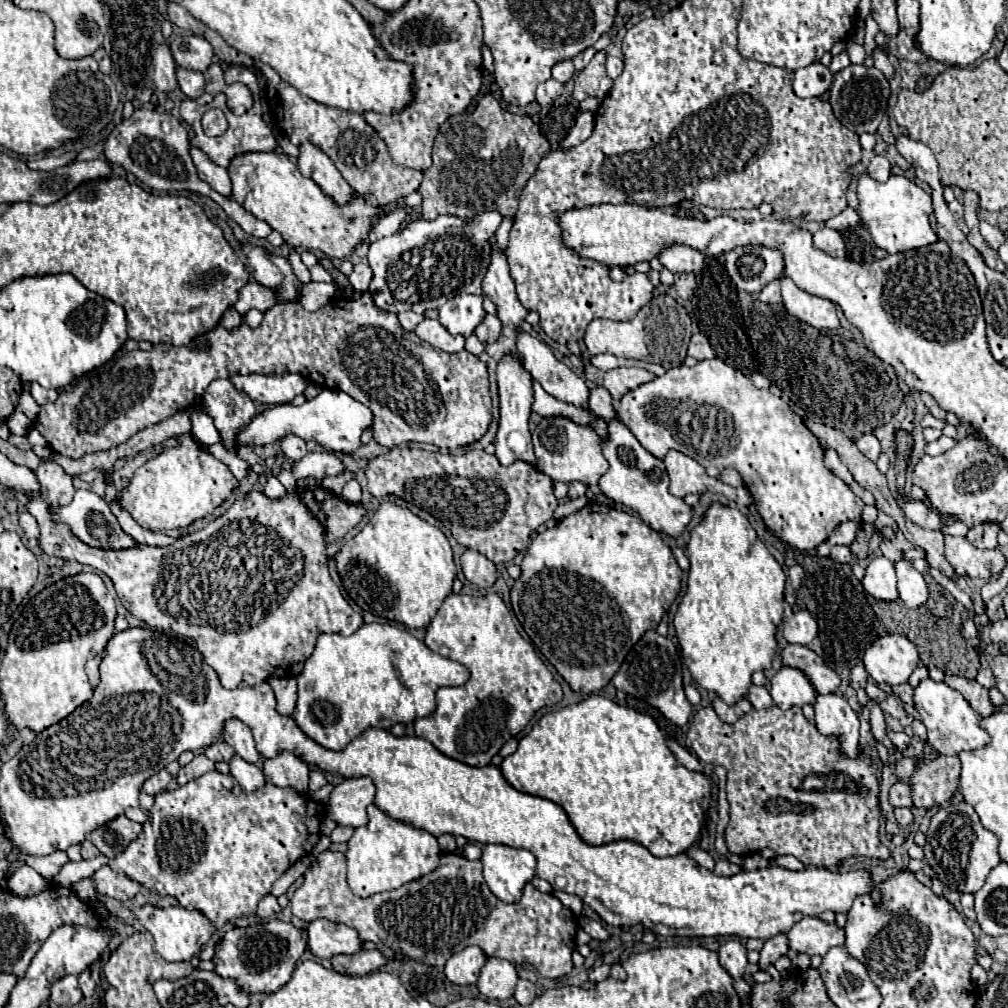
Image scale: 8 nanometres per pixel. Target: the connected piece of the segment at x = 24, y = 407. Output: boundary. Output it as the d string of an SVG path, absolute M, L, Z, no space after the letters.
M24 390L22 392L22 396L20 396L20 402L18 402L18 406L16 406L18 410L22 410L30 420L36 420L36 416L38 416L38 412L40 412L40 406L34 402L34 398L30 396L30 392L28 390Z

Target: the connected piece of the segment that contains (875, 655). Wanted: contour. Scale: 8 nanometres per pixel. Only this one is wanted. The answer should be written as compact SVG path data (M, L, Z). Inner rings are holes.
M882 636L864 654L864 666L878 684L898 686L918 666L916 646L904 636Z

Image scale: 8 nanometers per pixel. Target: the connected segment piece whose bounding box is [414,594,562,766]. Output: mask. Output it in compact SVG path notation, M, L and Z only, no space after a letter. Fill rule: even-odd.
M450 594L430 622L424 642L432 652L464 664L472 674L464 686L440 688L434 714L414 724L416 736L432 742L448 758L468 766L488 766L502 744L518 736L540 708L550 708L562 700L560 684L534 646L518 634L498 594Z

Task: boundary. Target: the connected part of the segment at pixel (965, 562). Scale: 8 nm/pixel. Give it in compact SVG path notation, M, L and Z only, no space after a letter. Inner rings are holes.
M946 536L946 558L960 576L990 580L998 576L1004 566L1004 554L996 550L980 550L972 546L964 536Z

